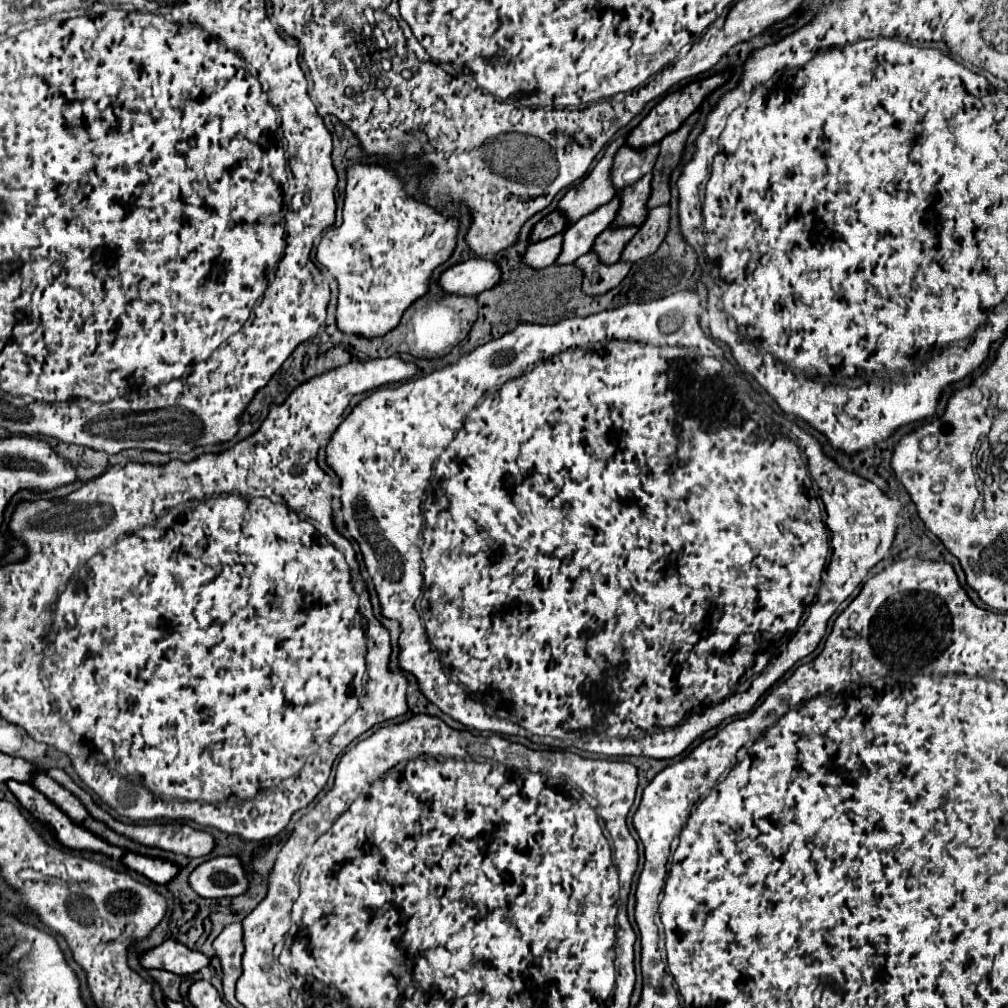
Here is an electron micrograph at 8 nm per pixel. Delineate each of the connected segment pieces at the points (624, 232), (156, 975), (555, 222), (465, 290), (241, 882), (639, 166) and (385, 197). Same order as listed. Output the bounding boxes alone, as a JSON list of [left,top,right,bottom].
[[592,226,636,264],[146,970,180,1000],[530,210,564,242],[438,258,500,296],[188,856,246,898],[610,144,658,190],[316,164,456,338]]

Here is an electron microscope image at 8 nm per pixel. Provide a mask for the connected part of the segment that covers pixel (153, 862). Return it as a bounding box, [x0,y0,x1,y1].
[120,854,178,884]

